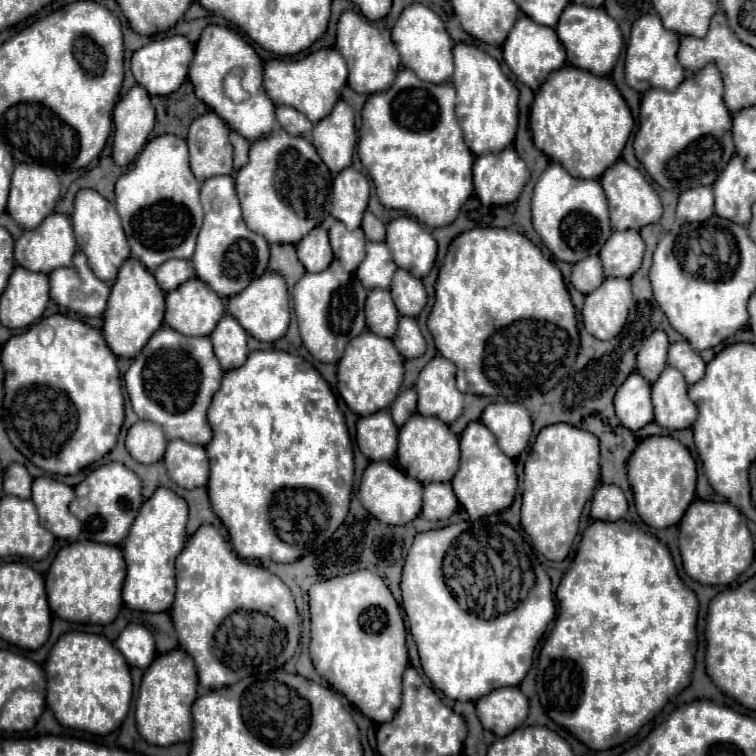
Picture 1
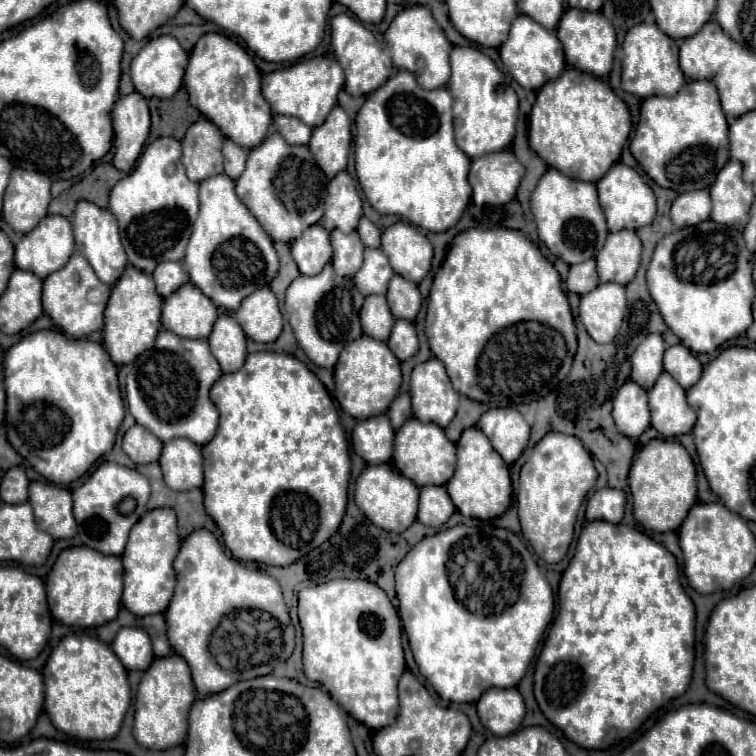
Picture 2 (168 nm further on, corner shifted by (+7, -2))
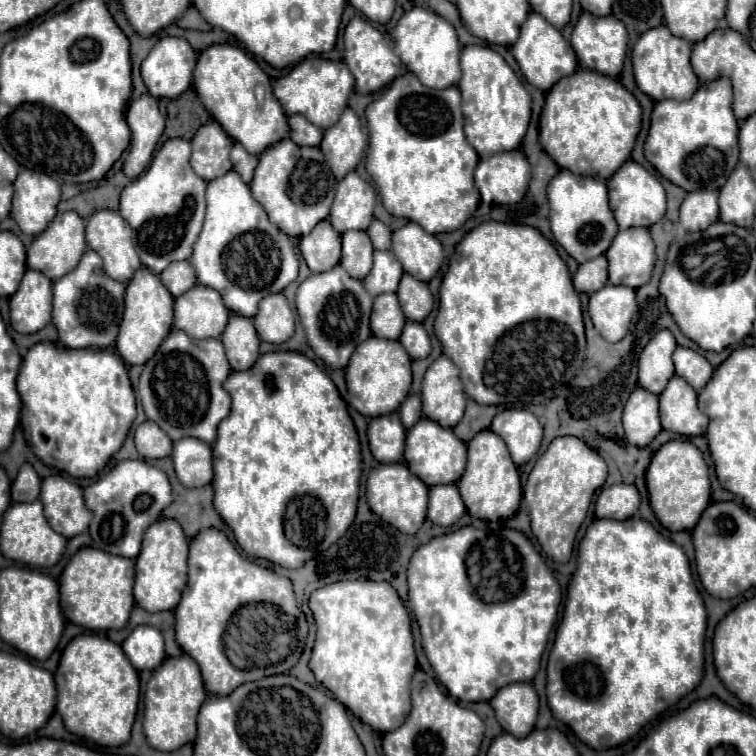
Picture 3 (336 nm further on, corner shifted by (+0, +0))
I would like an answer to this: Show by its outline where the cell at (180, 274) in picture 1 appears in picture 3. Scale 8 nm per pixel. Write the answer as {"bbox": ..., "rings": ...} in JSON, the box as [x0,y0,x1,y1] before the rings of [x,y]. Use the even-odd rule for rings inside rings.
{"bbox":[160,262,196,298],"rings":[[[172,262],[162,274],[160,274],[164,286],[172,292],[174,298],[182,296],[190,286],[196,284],[196,270],[190,266],[190,262]]]}

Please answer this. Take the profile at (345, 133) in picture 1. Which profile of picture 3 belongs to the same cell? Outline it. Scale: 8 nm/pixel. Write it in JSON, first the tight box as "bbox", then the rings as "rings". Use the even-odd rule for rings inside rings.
{"bbox":[320,108,368,180],"rings":[[[346,108],[342,118],[324,132],[324,140],[320,150],[326,154],[326,164],[332,174],[342,180],[348,172],[352,172],[368,144],[368,136],[362,132],[362,124],[354,110]]]}

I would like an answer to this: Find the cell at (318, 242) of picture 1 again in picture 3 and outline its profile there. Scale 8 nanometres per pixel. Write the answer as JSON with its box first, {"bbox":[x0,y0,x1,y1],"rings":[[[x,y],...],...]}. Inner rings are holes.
{"bbox":[300,220,340,272],"rings":[[[322,220],[300,240],[300,254],[312,272],[332,270],[340,262],[340,234],[328,220]]]}

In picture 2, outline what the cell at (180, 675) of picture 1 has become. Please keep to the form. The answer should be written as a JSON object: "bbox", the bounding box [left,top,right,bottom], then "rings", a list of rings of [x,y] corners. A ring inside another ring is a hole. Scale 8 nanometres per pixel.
{"bbox":[133,654,195,750],"rings":[[[179,654],[155,658],[151,668],[147,668],[147,672],[143,674],[135,696],[135,718],[133,718],[135,740],[149,750],[167,750],[183,744],[187,738],[187,714],[193,700],[195,688],[187,662]]]}

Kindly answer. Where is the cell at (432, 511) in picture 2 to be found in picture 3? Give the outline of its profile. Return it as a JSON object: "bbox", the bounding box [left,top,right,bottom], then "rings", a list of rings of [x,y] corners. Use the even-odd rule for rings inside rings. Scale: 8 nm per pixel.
{"bbox":[428,484,466,526],"rings":[[[456,484],[450,486],[432,486],[428,502],[428,520],[438,526],[452,526],[462,518],[466,506],[458,494]]]}

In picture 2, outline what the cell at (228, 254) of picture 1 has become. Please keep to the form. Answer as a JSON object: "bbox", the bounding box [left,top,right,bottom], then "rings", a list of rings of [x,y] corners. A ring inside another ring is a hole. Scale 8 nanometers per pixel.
{"bbox":[183,174,279,310],"rings":[[[227,174],[203,180],[199,186],[199,200],[201,210],[187,244],[183,268],[187,270],[191,282],[209,296],[215,306],[237,310],[245,296],[271,282],[277,274],[279,258],[263,226],[237,198],[235,182]]]}

